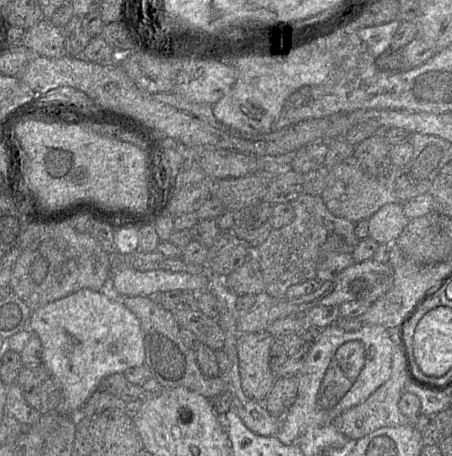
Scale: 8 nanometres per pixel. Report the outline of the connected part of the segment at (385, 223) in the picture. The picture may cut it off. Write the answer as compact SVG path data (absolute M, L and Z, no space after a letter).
M403 203L386 204L368 219L369 237L378 244L393 243L408 223Z

